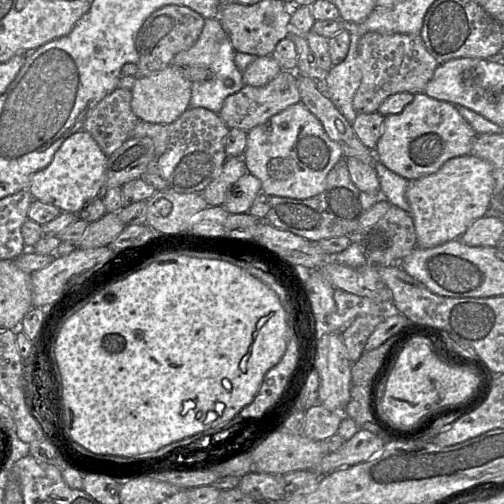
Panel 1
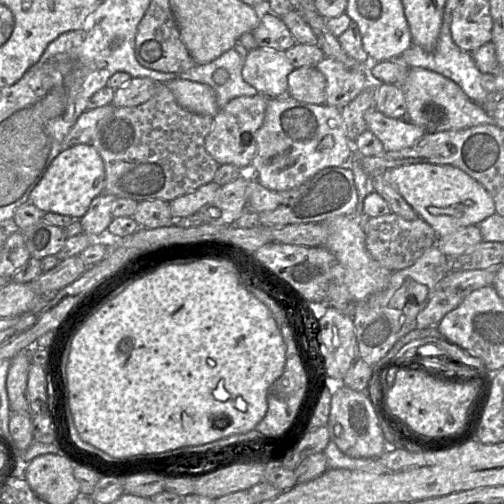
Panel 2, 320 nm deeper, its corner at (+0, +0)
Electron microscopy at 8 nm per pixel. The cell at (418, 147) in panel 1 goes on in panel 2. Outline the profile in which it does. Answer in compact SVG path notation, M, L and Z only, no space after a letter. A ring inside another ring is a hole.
M375 107L364 113L367 129L383 144L384 151L399 151L413 146L427 132L408 118L387 117Z

